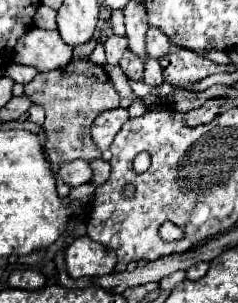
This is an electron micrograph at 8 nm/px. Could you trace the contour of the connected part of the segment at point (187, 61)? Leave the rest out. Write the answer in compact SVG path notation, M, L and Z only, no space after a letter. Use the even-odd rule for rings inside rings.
M172 46L172 50L168 50L168 54L164 58L158 58L158 64L164 70L164 80L178 86L178 88L190 88L190 84L216 74L218 72L218 64L188 52L180 46Z

